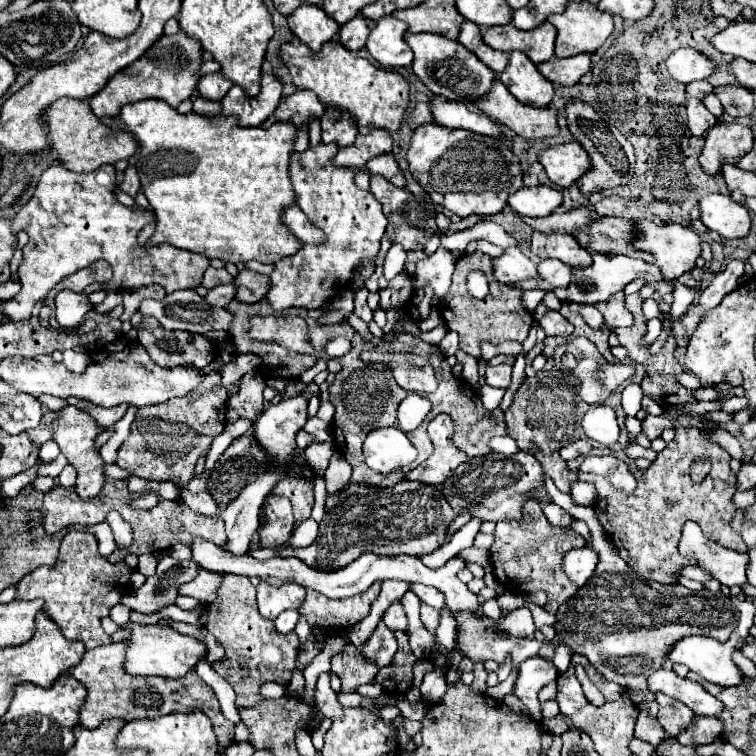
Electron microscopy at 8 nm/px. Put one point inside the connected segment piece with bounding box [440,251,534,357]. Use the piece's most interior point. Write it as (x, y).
(501, 313)

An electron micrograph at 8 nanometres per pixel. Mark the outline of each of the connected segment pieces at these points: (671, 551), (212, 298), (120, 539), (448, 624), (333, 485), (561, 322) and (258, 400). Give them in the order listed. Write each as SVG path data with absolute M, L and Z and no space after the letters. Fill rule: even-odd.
M676 427L676 437L666 445L664 451L658 453L656 461L648 467L648 471L638 471L633 459L626 457L623 450L620 450L620 459L622 459L630 468L630 471L638 481L638 487L634 491L634 495L625 495L618 491L614 486L608 483L607 479L594 474L579 475L579 479L590 481L594 484L598 502L594 505L596 515L600 525L604 527L604 531L608 533L610 541L616 545L620 557L642 577L646 579L654 579L660 583L674 583L678 577L678 571L684 565L690 565L690 559L682 559L682 555L678 555L678 535L682 533L682 525L684 521L696 521L700 526L703 534L728 549L736 549L738 553L746 551L746 543L742 541L740 535L736 535L730 529L730 519L736 511L734 503L732 503L732 495L736 491L736 475L730 469L730 455L720 447L710 443L708 439L704 439L702 433L698 433L696 427ZM696 457L708 457L712 459L712 469L706 475L706 479L702 483L692 483L690 479L690 463Z
M216 285L212 289L208 289L208 293L204 295L204 301L212 307L226 307L230 301L234 299L234 285Z
M114 513L114 539L120 547L128 547L132 543L132 529L118 513Z
M444 609L442 617L440 617L440 625L436 629L436 641L446 647L448 651L454 649L454 641L456 641L456 621L452 619L450 611Z
M334 451L332 459L330 459L330 465L324 473L324 479L326 479L326 491L328 493L336 493L340 489L344 489L350 481L350 475L352 475L352 467L350 463L342 457L342 453Z
M546 311L540 325L546 335L570 335L574 331L574 327L558 311Z
M250 372L240 379L240 391L238 395L230 397L226 402L227 407L234 407L244 419L258 419L258 409L262 409L264 399L262 391L266 387L266 381L262 375Z

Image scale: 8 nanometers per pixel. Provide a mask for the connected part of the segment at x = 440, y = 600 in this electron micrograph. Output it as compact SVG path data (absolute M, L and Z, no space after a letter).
M410 583L410 589L420 597L420 601L424 601L430 607L442 609L444 607L444 595L438 589L426 587L426 585L418 585L418 583Z

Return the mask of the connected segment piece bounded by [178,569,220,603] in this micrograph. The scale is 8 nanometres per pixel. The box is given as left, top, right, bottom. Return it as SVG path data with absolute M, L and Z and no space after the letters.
M202 569L202 571L198 571L194 581L182 585L178 591L180 591L180 595L190 595L190 597L200 599L202 603L210 603L210 599L214 599L214 595L216 595L218 587L220 587L220 575Z

